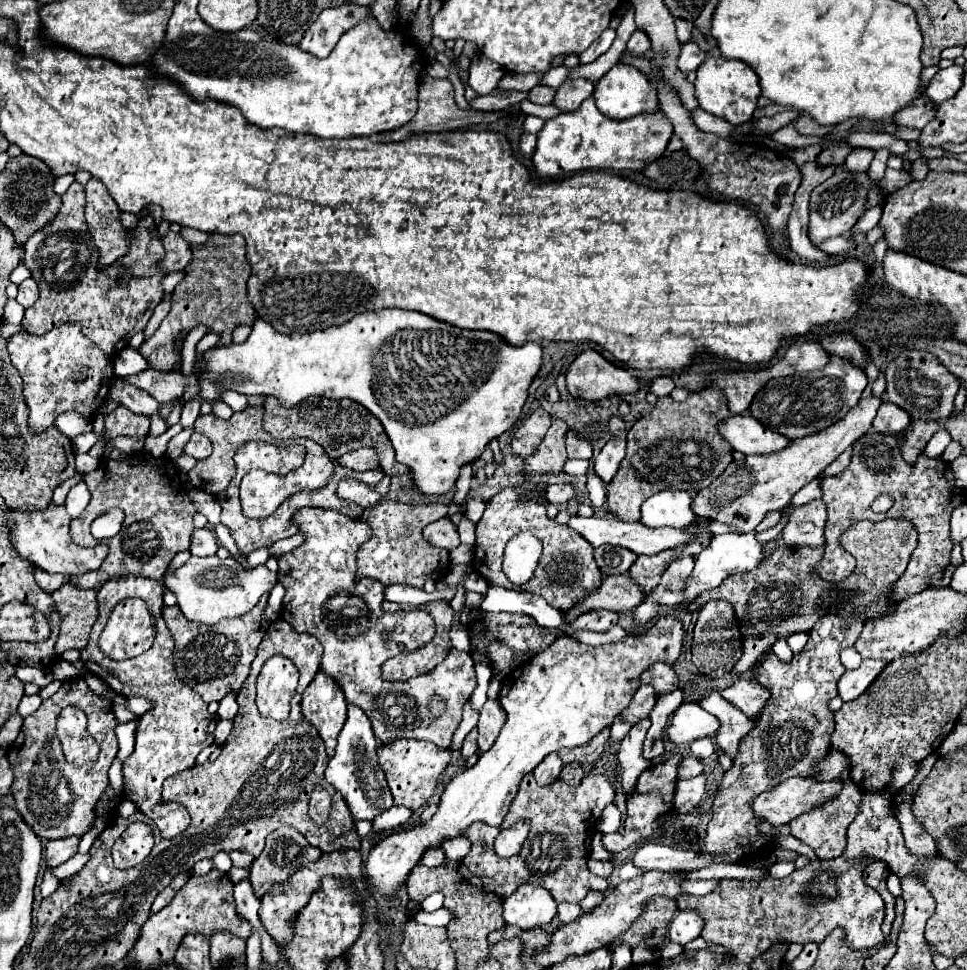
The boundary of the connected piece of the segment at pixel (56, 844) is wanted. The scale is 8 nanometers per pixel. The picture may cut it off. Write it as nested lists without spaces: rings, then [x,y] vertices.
[[[67,837],[67,839],[51,839],[45,847],[45,861],[47,867],[57,867],[71,859],[77,853],[79,837]]]

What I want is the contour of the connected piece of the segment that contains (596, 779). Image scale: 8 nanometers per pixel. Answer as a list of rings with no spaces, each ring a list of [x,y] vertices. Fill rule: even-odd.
[[[529,773],[527,777],[523,777],[519,793],[511,803],[509,813],[503,819],[501,827],[491,827],[477,821],[471,824],[467,831],[461,833],[471,841],[471,850],[465,855],[462,863],[467,865],[473,875],[483,881],[483,887],[487,891],[499,895],[501,899],[509,897],[517,887],[527,883],[547,889],[557,903],[561,901],[581,903],[587,891],[597,889],[605,893],[609,887],[607,879],[597,877],[587,869],[585,839],[599,821],[603,809],[613,801],[615,801],[615,791],[603,775],[585,775],[577,787],[571,787],[560,779],[551,785],[539,787],[535,783],[533,773]],[[517,821],[531,821],[529,837],[515,857],[509,859],[499,857],[493,847],[495,835],[499,835],[503,829],[513,827]],[[479,843],[485,843],[485,849],[481,849]]]

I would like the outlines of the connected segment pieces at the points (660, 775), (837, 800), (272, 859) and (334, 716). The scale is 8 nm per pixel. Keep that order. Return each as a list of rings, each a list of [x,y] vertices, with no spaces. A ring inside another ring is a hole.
[[[677,753],[677,755],[673,755],[671,759],[667,759],[665,763],[653,765],[653,767],[649,767],[647,771],[643,771],[643,775],[639,777],[639,783],[637,783],[635,791],[627,797],[627,819],[625,819],[623,831],[613,833],[613,835],[603,835],[603,847],[605,847],[609,853],[615,853],[615,855],[617,855],[617,853],[621,853],[623,849],[627,849],[629,845],[633,845],[635,841],[645,839],[645,837],[651,837],[651,835],[659,829],[657,819],[673,809],[673,791],[675,791],[677,767],[679,767],[679,761],[681,761],[681,759],[683,759],[683,757]]]
[[[843,781],[843,789],[839,791],[839,797],[833,797],[831,801],[825,801],[819,805],[819,809],[811,809],[811,813],[803,813],[803,817],[797,817],[791,821],[789,829],[791,835],[801,839],[805,845],[809,845],[819,861],[829,861],[835,857],[841,857],[847,845],[847,827],[855,819],[855,813],[859,811],[861,805],[861,791],[853,785],[853,781]]]
[[[279,827],[275,829],[269,837],[267,837],[267,845],[263,849],[263,853],[255,859],[255,863],[251,865],[251,885],[255,891],[255,897],[261,899],[271,887],[281,885],[283,881],[287,881],[287,877],[291,877],[291,873],[295,873],[295,869],[301,869],[301,865],[317,861],[319,857],[323,857],[321,849],[315,849],[313,845],[305,843],[305,839],[297,833],[297,829],[291,827]]]
[[[319,671],[303,693],[301,709],[305,719],[315,725],[321,739],[325,741],[327,755],[333,757],[337,735],[343,729],[343,721],[347,719],[347,701],[339,683],[327,673]]]

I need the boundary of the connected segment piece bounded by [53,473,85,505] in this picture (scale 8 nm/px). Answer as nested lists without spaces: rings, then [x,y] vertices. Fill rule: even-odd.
[[[75,473],[73,477],[69,477],[69,479],[65,479],[63,483],[59,483],[59,487],[57,487],[55,493],[53,493],[53,501],[55,501],[57,505],[63,505],[63,503],[65,503],[65,495],[67,495],[67,491],[69,491],[73,485],[77,485],[79,481],[85,481],[85,475]]]

